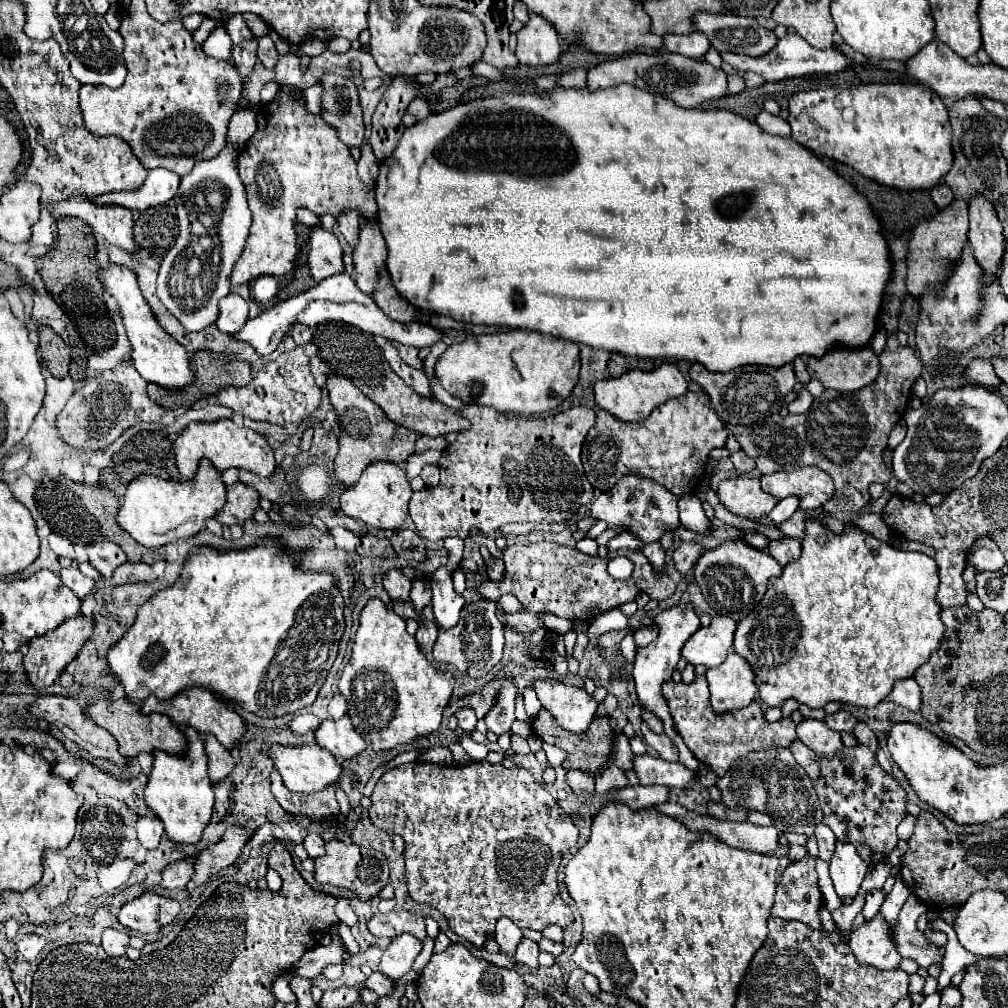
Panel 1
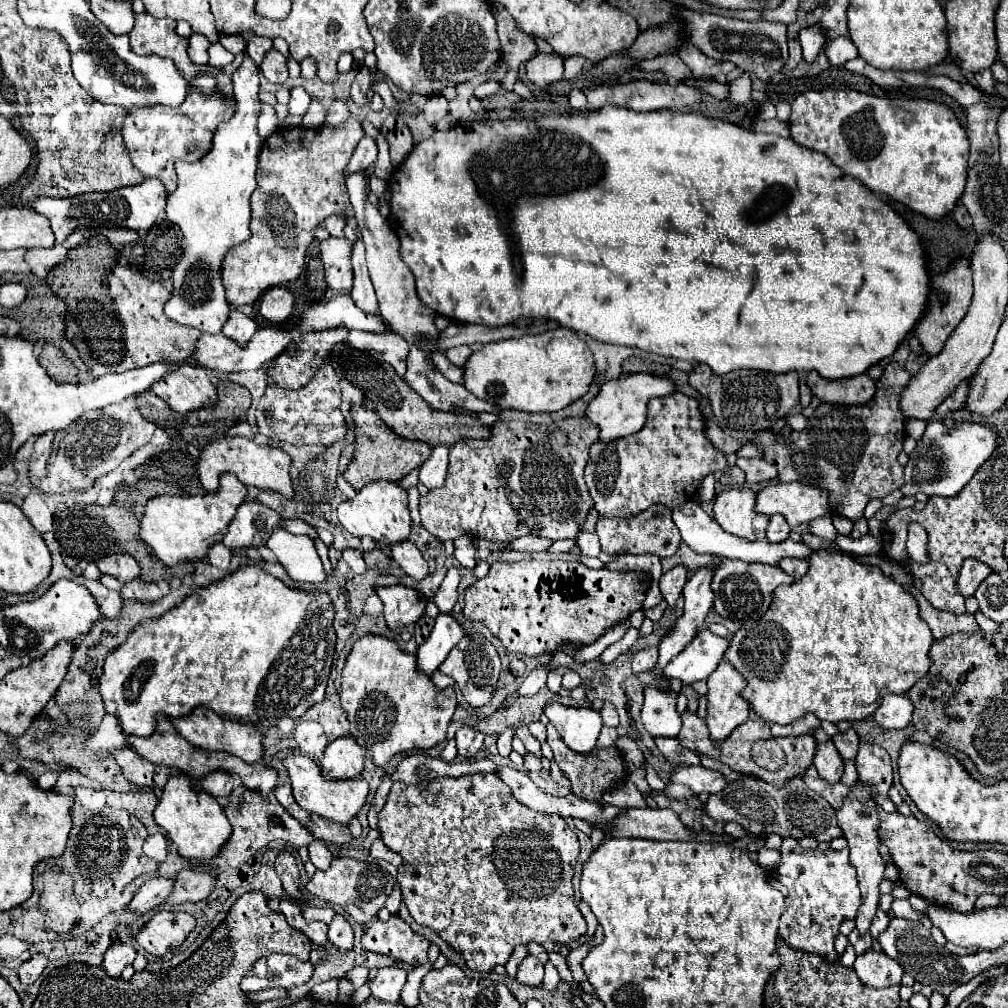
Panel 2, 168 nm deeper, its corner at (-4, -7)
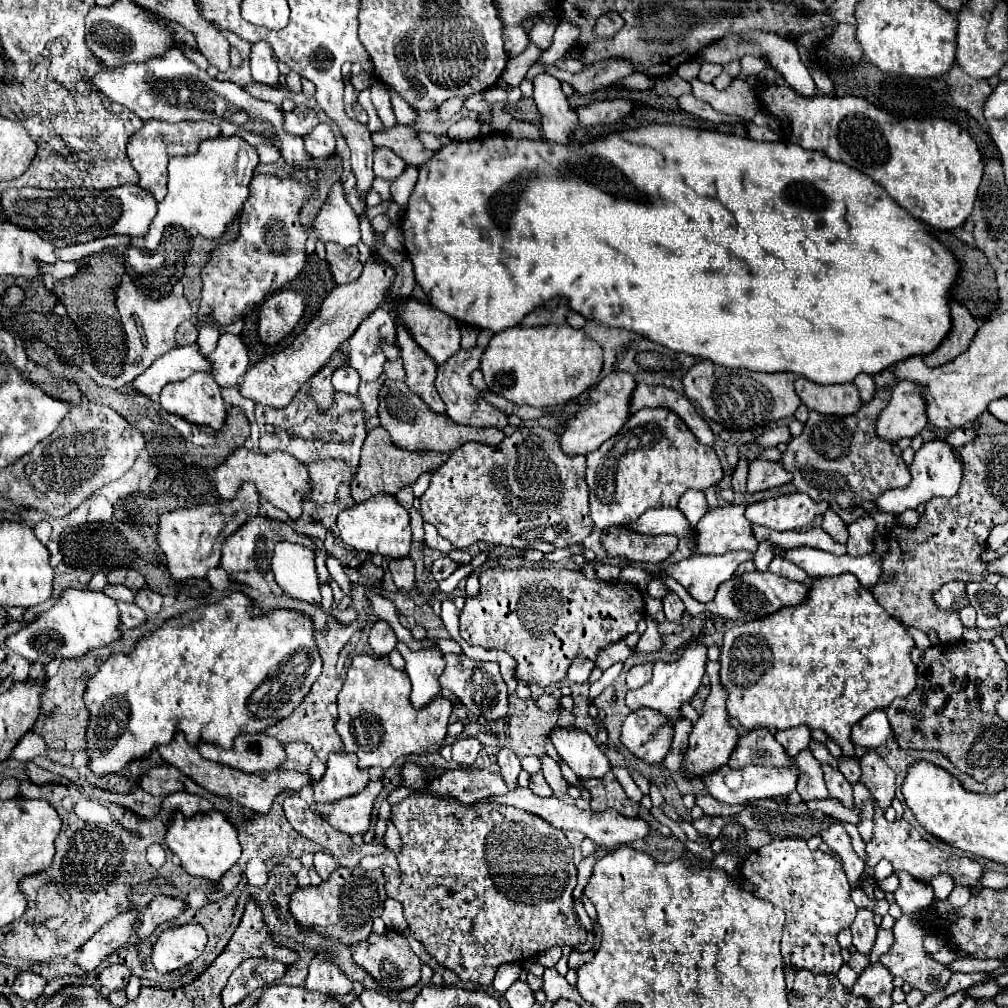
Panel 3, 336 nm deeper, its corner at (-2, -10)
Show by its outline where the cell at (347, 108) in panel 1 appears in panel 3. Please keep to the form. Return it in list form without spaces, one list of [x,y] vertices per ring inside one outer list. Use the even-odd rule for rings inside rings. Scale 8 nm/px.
[[[376,147],[374,151],[374,175],[386,181],[396,179],[402,175],[406,163],[388,147]]]

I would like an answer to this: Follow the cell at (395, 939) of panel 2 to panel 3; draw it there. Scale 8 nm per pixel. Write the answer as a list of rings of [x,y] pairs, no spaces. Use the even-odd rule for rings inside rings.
[[[386,931],[382,935],[378,933],[372,933],[364,943],[358,943],[354,947],[354,953],[352,953],[352,959],[356,965],[360,965],[374,981],[378,983],[384,983],[384,985],[390,985],[390,989],[386,989],[388,993],[400,993],[404,989],[410,989],[414,987],[418,981],[420,981],[420,967],[422,967],[422,961],[420,957],[410,949],[406,937],[398,931]]]

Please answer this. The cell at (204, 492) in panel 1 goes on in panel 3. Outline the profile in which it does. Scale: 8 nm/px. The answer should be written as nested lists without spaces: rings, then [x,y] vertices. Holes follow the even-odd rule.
[[[246,483],[234,501],[220,501],[218,505],[200,505],[160,515],[158,543],[166,555],[170,575],[176,581],[206,577],[212,567],[218,567],[224,541],[256,515],[260,515],[260,493],[254,483]]]

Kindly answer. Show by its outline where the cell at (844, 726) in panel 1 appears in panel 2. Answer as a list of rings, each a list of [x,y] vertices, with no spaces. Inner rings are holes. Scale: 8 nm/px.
[[[848,728],[846,732],[838,732],[836,736],[832,736],[832,742],[834,742],[834,746],[838,748],[838,752],[844,760],[856,758],[860,740],[858,740],[858,734],[856,734],[854,728]]]

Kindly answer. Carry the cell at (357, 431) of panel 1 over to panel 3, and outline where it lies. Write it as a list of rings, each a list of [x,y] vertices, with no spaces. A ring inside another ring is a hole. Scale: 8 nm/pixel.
[[[374,427],[366,441],[364,441],[364,447],[362,447],[362,457],[360,457],[360,469],[356,473],[356,477],[352,479],[350,483],[350,489],[352,489],[352,497],[356,503],[364,503],[368,501],[370,497],[374,495],[380,495],[380,493],[386,493],[386,495],[394,495],[398,489],[406,487],[406,485],[412,485],[422,473],[426,471],[434,471],[438,469],[442,463],[446,463],[448,455],[444,453],[426,453],[426,451],[420,451],[420,453],[410,453],[410,451],[400,451],[392,441],[390,441],[390,435],[384,427]]]

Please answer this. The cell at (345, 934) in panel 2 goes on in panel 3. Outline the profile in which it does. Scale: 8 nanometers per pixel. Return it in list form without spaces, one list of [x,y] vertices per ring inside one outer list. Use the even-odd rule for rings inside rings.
[[[320,951],[316,959],[312,959],[308,967],[304,989],[320,991],[332,997],[346,995],[348,991],[352,991],[352,983],[342,975],[342,971],[336,971],[336,967],[332,967],[332,957],[334,953]]]

